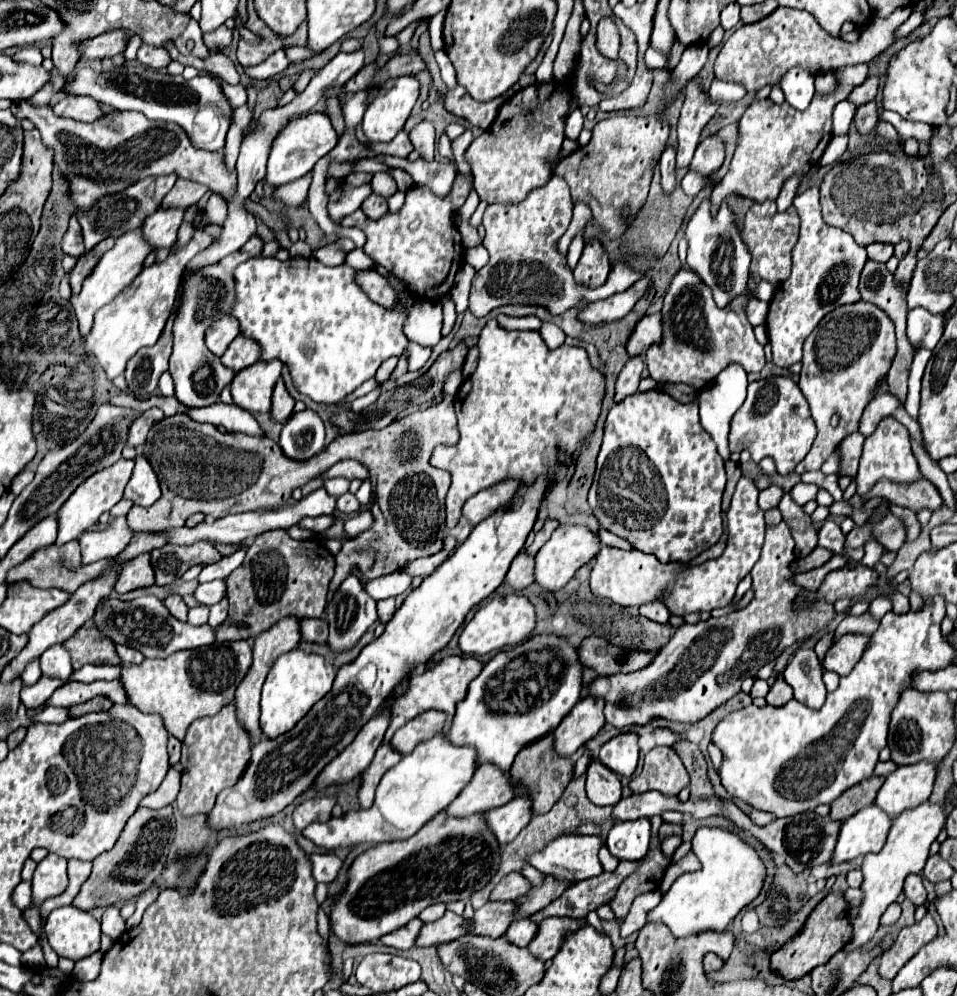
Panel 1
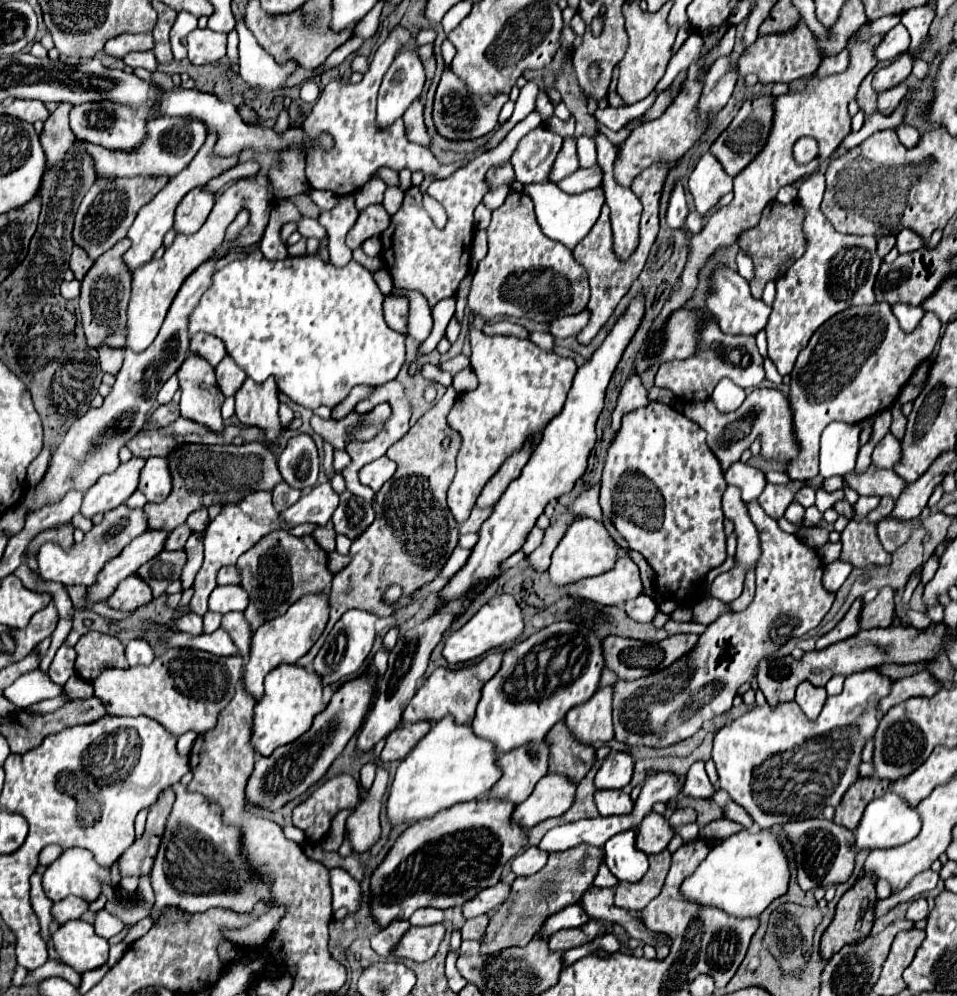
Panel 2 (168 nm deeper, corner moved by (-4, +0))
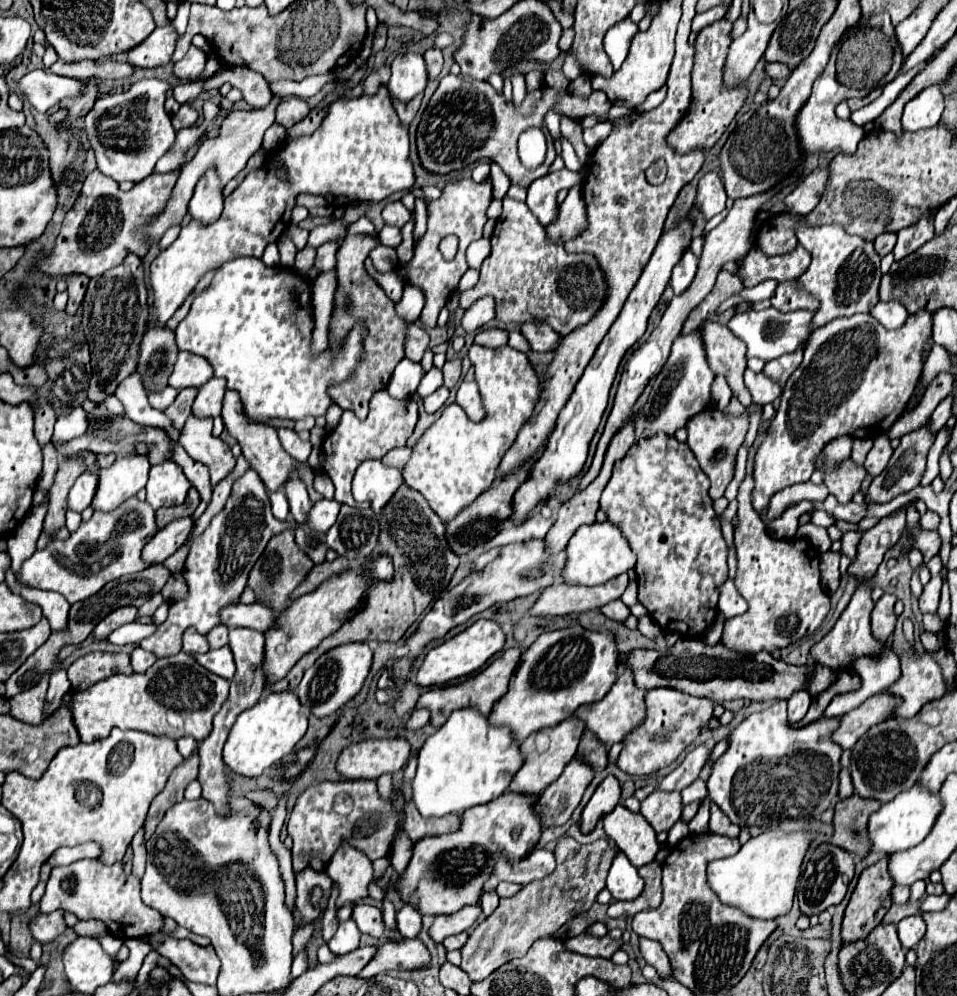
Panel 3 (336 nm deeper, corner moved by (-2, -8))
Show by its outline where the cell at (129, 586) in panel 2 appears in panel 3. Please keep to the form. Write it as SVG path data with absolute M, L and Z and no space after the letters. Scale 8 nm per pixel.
M121 606L117 610L113 610L111 614L107 614L93 630L95 634L95 640L103 640L107 638L115 628L127 624L127 622L133 622L137 618L137 608L135 606Z

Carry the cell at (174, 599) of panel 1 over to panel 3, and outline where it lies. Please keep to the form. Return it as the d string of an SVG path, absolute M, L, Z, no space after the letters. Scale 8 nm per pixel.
M187 628L183 634L183 652L207 652L209 644L203 634L199 634L195 628Z

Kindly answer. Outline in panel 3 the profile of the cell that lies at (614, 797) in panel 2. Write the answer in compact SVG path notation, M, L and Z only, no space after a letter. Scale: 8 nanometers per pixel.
M617 804L611 814L603 816L603 828L637 868L653 862L655 854L663 848L663 844L657 842L657 832L651 824L623 804Z

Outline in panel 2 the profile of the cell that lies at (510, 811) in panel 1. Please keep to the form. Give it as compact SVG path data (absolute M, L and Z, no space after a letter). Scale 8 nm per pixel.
M547 774L541 778L533 794L521 802L513 812L513 822L529 830L547 818L559 818L565 814L575 798L577 784L563 774Z

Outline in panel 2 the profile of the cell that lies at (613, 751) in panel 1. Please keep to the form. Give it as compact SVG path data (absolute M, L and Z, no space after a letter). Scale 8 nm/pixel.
M611 752L595 776L597 790L621 790L631 782L633 758L623 752Z

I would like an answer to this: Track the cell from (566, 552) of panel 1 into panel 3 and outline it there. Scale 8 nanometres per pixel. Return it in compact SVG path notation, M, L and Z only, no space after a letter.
M593 522L589 526L581 526L569 540L565 552L567 552L567 562L563 566L563 582L569 586L605 584L607 580L635 566L635 554L631 552L621 530L615 528L611 522Z

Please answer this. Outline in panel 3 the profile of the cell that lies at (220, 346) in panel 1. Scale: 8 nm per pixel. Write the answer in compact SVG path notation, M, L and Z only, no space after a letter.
M181 352L175 364L175 370L171 374L169 386L179 388L179 390L187 386L199 388L211 378L213 378L213 366L209 364L207 358L191 354L191 352Z

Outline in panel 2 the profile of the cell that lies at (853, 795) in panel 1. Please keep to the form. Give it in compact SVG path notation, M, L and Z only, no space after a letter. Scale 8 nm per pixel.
M861 778L853 782L853 786L849 786L849 790L845 792L841 804L835 808L835 822L849 830L855 830L865 806L873 798L883 796L887 788L889 788L889 780L879 780L879 778Z

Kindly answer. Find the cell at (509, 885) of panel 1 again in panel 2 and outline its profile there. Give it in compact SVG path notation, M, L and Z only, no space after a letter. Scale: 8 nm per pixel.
M495 884L491 888L481 890L475 898L471 898L469 902L463 904L463 916L465 918L475 918L479 914L489 914L491 910L495 910L495 906L499 906L505 898L509 896L509 884Z

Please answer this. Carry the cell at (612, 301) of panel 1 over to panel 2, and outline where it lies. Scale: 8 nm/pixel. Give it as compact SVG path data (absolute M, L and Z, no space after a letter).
M583 310L579 314L571 314L571 316L563 316L563 318L555 318L549 324L549 334L553 334L553 338L567 338L567 336L575 336L581 332L583 326L587 326L589 322L589 312Z

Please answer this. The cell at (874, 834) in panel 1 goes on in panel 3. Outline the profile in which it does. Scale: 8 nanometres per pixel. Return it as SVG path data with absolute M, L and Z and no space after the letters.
M913 786L911 790L905 790L891 802L881 804L881 808L869 816L871 848L881 854L893 854L893 852L917 846L929 834L939 810L941 806L939 806L937 794L929 794L921 786Z

